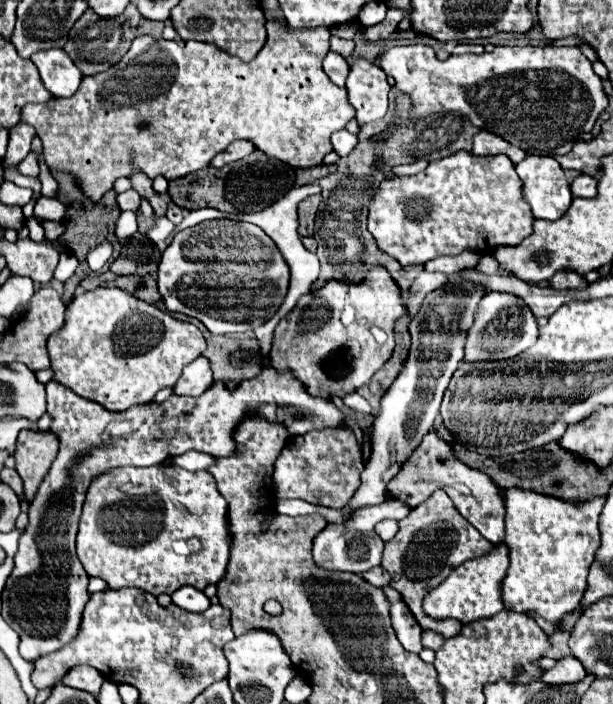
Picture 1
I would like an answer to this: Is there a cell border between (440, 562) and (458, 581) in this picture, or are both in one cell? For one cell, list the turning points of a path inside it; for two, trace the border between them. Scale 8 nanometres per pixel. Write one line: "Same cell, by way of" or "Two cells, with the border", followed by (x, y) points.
Two cells, with the border (423, 602), (427, 594), (432, 592), (432, 589), (438, 587), (440, 583), (443, 583), (458, 565), (486, 553)

